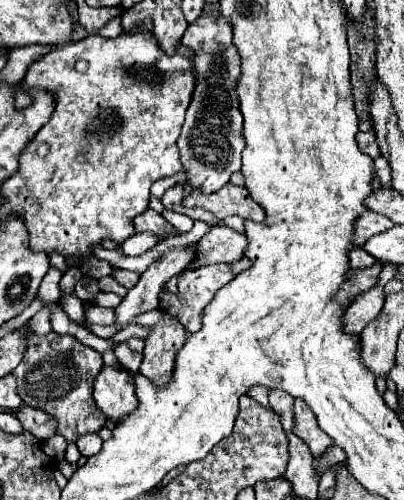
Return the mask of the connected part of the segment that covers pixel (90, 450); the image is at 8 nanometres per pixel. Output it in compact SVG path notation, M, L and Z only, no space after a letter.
M85 434L85 436L79 436L79 440L77 440L79 452L87 458L93 456L101 448L101 444L103 444L103 440L99 438L99 434Z

